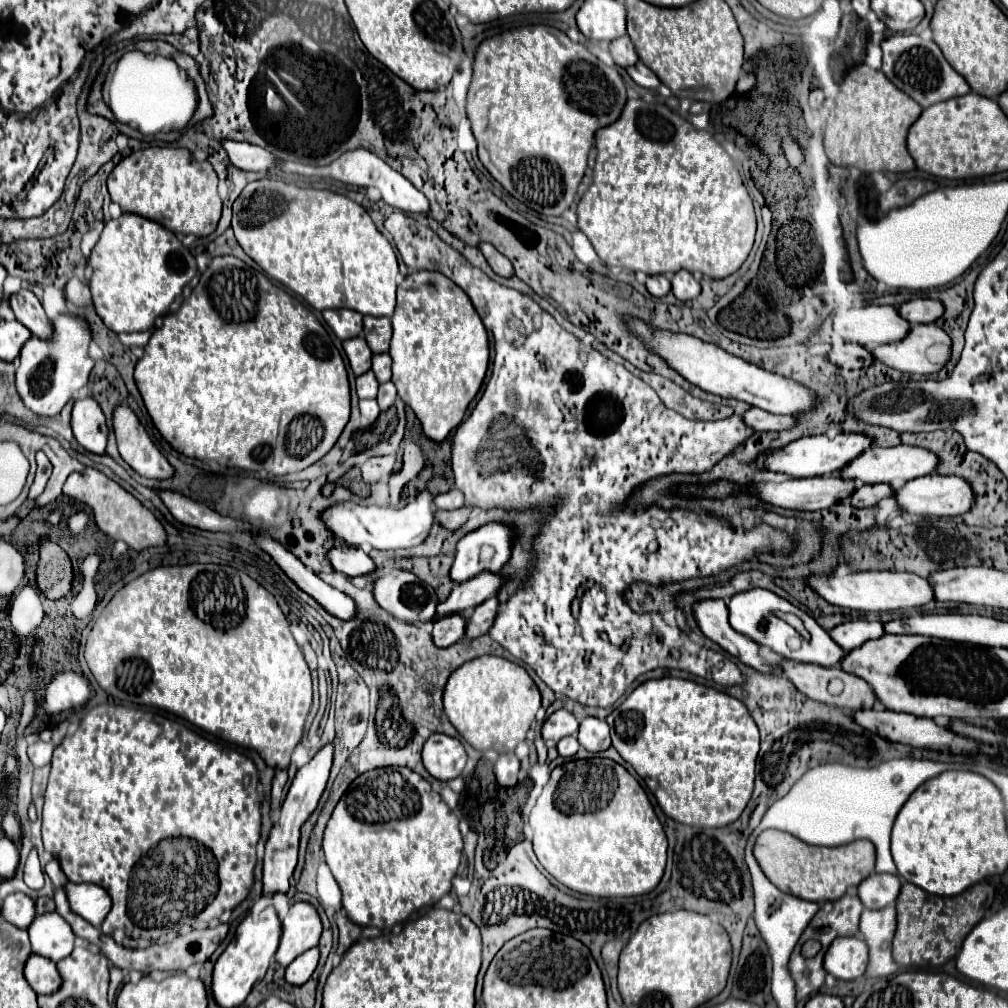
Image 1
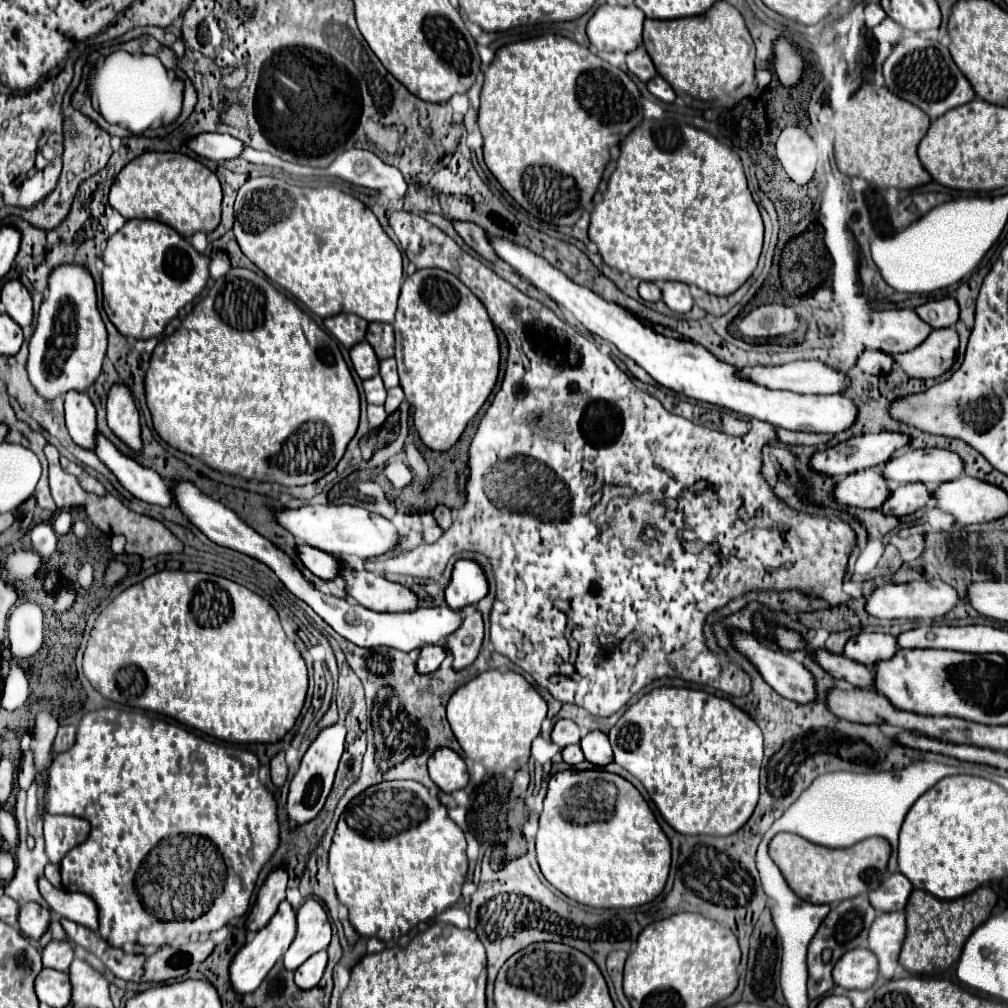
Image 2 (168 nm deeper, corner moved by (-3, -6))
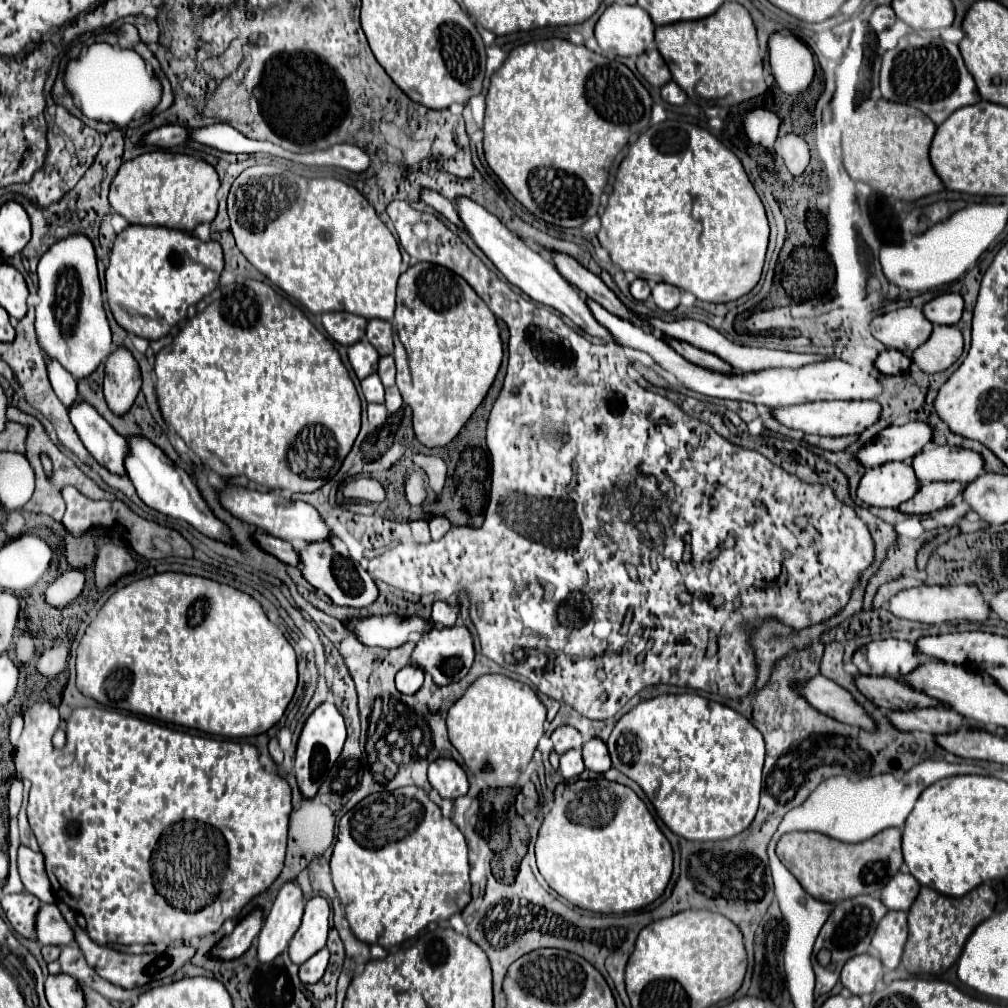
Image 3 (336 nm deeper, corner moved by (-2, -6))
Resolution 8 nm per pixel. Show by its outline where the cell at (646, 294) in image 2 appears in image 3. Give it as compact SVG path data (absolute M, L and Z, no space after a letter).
M634 279L634 281L630 283L630 293L632 293L634 299L644 301L644 299L650 297L650 285L648 285L644 279Z

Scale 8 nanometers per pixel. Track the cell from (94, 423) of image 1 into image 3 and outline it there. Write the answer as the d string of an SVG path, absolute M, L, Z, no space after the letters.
M46 357L46 371L54 393L66 407L70 407L78 399L76 379L70 373L66 373L66 369L62 369L62 365L56 359L50 359L50 357Z

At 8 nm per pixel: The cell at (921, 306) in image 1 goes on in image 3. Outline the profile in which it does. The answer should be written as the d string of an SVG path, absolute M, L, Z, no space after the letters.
M946 293L924 305L924 315L934 325L956 325L964 311L964 299L958 293Z

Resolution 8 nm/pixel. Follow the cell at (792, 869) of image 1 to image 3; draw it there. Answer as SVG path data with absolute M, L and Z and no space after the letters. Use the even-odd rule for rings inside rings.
M890 827L868 841L862 843L842 843L828 835L814 831L794 831L786 833L776 847L780 861L786 869L798 879L798 883L814 897L826 903L836 903L844 899L852 899L858 895L880 893L882 887L894 877L904 859L902 859L902 831ZM862 873L862 881L860 881Z

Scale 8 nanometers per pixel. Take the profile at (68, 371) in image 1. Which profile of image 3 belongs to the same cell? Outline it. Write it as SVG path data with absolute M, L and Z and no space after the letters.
M72 233L40 257L38 297L36 333L42 353L58 359L72 377L88 377L112 353L112 335L102 305L96 251L86 235Z

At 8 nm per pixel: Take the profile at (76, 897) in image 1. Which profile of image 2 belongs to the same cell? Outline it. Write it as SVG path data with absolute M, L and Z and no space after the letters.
M45 877L39 879L39 889L55 913L59 913L61 917L67 917L91 931L99 929L99 909L97 909L97 903L89 895L57 889Z

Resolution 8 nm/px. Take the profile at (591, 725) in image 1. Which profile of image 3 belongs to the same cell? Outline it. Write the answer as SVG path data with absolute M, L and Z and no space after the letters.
M590 739L588 743L584 743L582 757L584 757L586 769L590 769L594 773L604 773L612 767L606 743L602 739Z

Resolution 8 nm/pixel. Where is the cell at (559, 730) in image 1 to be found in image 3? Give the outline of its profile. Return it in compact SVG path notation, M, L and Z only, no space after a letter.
M558 727L554 733L552 733L552 741L554 741L554 751L558 755L564 755L566 751L570 749L580 749L584 745L584 739L582 735L574 729L574 727Z

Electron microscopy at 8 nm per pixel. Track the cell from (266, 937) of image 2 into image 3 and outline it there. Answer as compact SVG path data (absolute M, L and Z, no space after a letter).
M294 881L284 883L258 935L258 959L262 963L270 963L288 947L290 939L300 927L302 913L304 895L300 885Z

